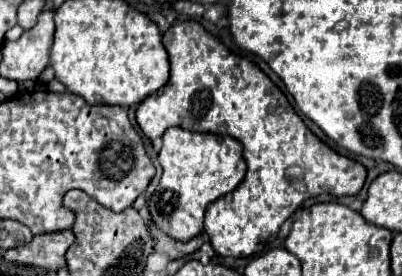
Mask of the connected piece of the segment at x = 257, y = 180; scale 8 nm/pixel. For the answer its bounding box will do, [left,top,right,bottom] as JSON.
[136,20,366,258]

